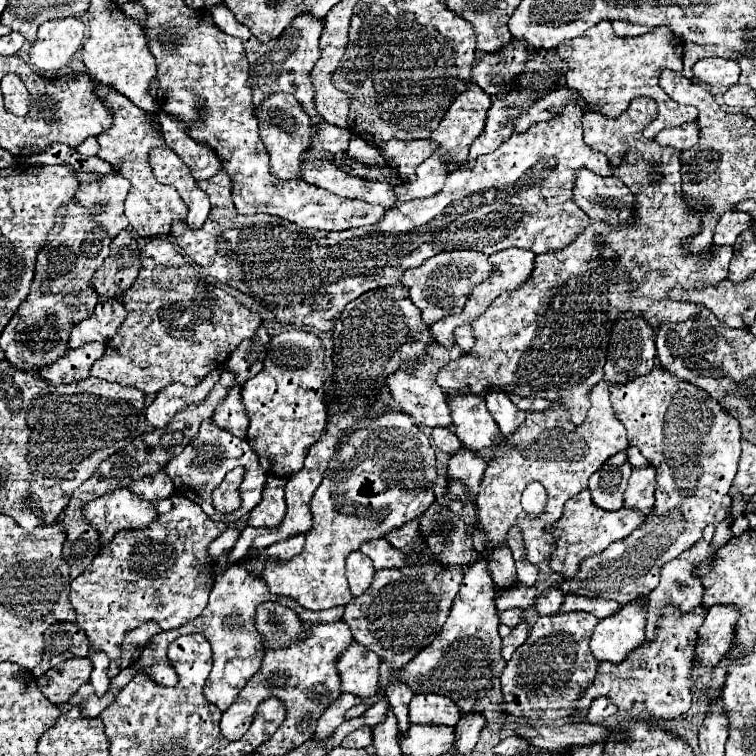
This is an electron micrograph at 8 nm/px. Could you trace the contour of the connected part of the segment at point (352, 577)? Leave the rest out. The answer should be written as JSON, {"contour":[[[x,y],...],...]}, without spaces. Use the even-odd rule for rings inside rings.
{"contour":[[[353,551],[347,557],[347,579],[349,579],[349,589],[357,597],[361,595],[373,581],[375,569],[369,557],[365,557],[361,551]]]}

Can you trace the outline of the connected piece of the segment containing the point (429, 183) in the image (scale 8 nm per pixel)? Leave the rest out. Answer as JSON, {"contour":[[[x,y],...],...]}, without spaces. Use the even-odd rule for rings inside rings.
{"contour":[[[471,83],[469,89],[455,99],[455,103],[449,107],[445,119],[441,121],[441,125],[431,133],[431,141],[437,143],[437,149],[435,149],[435,153],[429,159],[425,159],[417,167],[417,179],[413,183],[399,183],[399,185],[395,185],[395,195],[397,195],[395,207],[403,205],[405,201],[431,197],[431,195],[435,195],[443,187],[443,183],[447,179],[447,167],[451,163],[461,165],[461,163],[467,161],[467,157],[469,157],[469,145],[485,129],[485,117],[487,117],[489,107],[491,107],[491,97],[479,85],[475,85],[475,83]]]}

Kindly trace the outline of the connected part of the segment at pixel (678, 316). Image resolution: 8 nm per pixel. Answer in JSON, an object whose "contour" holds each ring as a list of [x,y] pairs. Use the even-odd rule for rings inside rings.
{"contour":[[[647,97],[633,99],[629,109],[617,119],[605,117],[595,111],[583,115],[585,143],[593,151],[605,153],[609,157],[611,175],[619,177],[635,195],[635,213],[631,221],[627,221],[619,229],[613,229],[609,221],[593,221],[563,251],[537,255],[533,277],[529,277],[529,281],[521,285],[521,289],[501,293],[493,301],[493,305],[489,305],[487,311],[471,323],[475,331],[475,347],[439,371],[437,385],[449,397],[457,393],[485,397],[485,393],[491,387],[497,387],[507,395],[513,393],[519,397],[539,397],[553,403],[561,403],[569,409],[571,421],[581,423],[585,419],[585,413],[589,411],[589,389],[593,389],[593,385],[597,385],[603,379],[609,329],[613,329],[613,321],[617,321],[621,313],[645,317],[647,325],[659,329],[661,325],[683,323],[705,309],[705,305],[697,305],[691,301],[669,299],[669,289],[673,289],[673,285],[681,285],[683,289],[699,289],[725,281],[729,275],[729,261],[733,257],[733,249],[717,249],[715,245],[711,245],[711,249],[705,249],[699,255],[683,257],[683,239],[691,233],[697,233],[697,229],[701,229],[701,221],[697,221],[697,215],[689,213],[685,201],[681,199],[681,153],[673,147],[661,147],[653,139],[643,137],[643,129],[655,117],[657,107]],[[653,163],[659,165],[661,175],[657,185],[651,185],[647,179],[649,167]]]}

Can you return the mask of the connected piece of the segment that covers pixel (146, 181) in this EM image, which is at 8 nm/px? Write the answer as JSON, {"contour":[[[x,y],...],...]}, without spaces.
{"contour":[[[95,83],[93,93],[105,103],[113,117],[113,125],[97,137],[101,145],[101,151],[97,155],[111,163],[119,175],[131,181],[131,191],[125,199],[125,215],[129,219],[129,225],[139,237],[169,235],[171,223],[187,215],[187,205],[173,187],[161,185],[153,177],[153,169],[149,165],[149,151],[155,147],[167,147],[165,139],[161,139],[161,125],[157,121],[157,115],[145,113],[143,109],[133,105],[133,101],[129,101],[125,95],[117,93],[111,85]]]}

